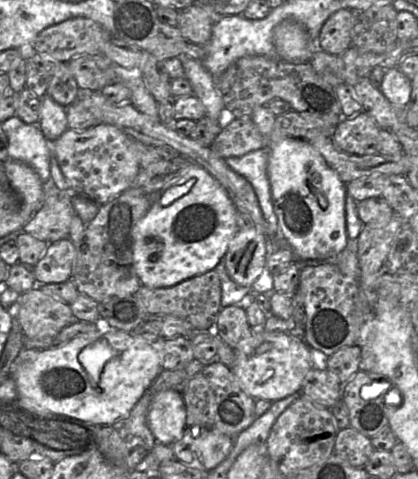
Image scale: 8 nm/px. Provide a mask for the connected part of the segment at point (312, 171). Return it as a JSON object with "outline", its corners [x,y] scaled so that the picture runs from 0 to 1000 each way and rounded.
{"outline":[[[679,288],[646,299],[641,309],[641,372],[648,386],[648,407],[675,509],[679,507],[703,528],[706,545],[770,547],[789,545],[830,511],[825,420],[830,409],[828,382],[794,353],[768,322],[732,292]]]}

